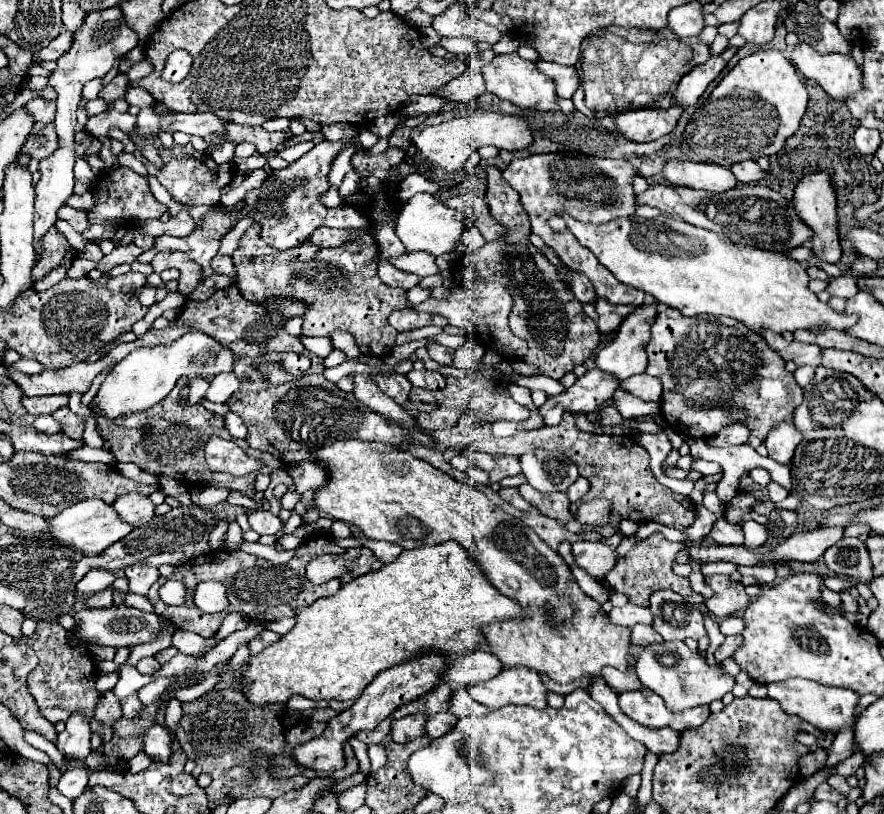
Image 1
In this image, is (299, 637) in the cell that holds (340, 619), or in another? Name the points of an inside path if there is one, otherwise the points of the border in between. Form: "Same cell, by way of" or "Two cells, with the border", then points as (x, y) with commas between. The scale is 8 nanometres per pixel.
Same cell, by way of (320, 630)

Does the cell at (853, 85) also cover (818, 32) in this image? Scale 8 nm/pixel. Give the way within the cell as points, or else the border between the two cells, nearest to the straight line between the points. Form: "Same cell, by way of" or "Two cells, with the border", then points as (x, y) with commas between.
Two cells, with the border (801, 42), (808, 43), (811, 47), (815, 48), (815, 51), (820, 52), (821, 55), (830, 55), (831, 53), (836, 53), (852, 57)

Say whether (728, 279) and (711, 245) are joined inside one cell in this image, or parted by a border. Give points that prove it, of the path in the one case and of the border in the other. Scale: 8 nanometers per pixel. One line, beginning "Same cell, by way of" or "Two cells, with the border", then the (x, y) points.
Same cell, by way of (715, 264)

